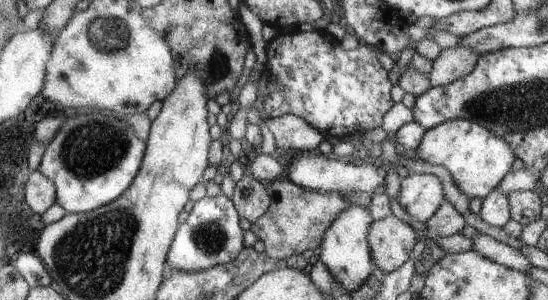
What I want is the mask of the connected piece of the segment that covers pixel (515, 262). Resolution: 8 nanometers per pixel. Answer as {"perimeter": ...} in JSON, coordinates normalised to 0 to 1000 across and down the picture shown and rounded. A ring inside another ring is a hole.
{"perimeter":[[[878,777],[861,800],[865,820],[859,833],[878,843],[881,857],[889,857],[896,870],[907,870],[909,880],[965,917],[971,880],[954,840]]]}

